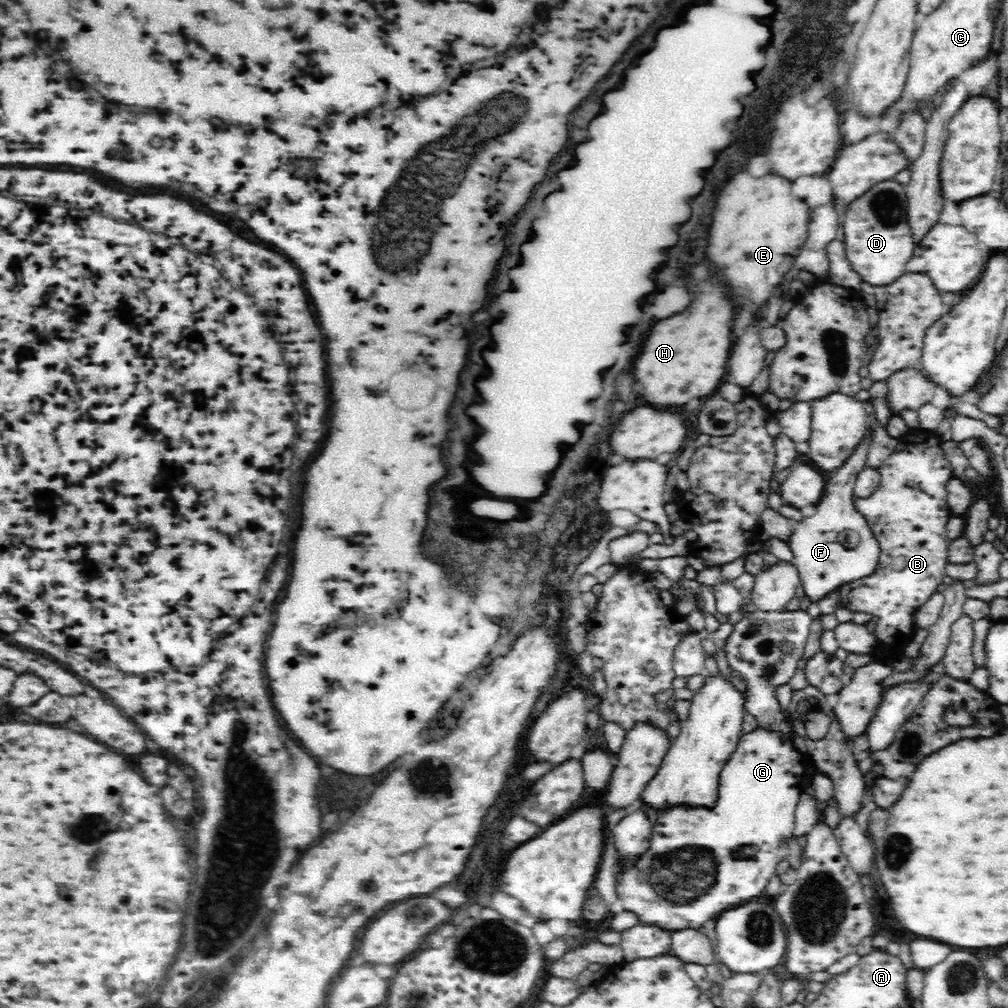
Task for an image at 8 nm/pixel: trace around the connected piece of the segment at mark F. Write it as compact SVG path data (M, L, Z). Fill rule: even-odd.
M871 432L855 454L846 460L842 468L826 478L825 491L820 502L808 513L798 516L793 531L789 534L789 545L794 553L793 562L798 567L802 588L810 602L820 602L834 589L866 578L876 572L880 564L880 543L868 525L868 521L854 506L854 486L858 473L866 466Z

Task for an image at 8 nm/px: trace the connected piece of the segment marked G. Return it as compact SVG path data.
M758 726L743 734L721 773L724 778L728 776L728 782L732 782L736 798L728 802L724 794L718 794L718 800L712 808L686 806L686 803L662 805L656 814L656 825L653 826L654 832L648 850L634 860L619 862L615 891L624 906L623 911L635 914L642 926L659 928L668 933L688 928L698 930L704 926L706 920L715 919L732 906L748 903L752 898L764 894L770 878L776 874L778 862L783 859L778 858L778 846L795 836L794 810L798 804L798 796L803 791L805 770L805 754L782 731L772 732Z

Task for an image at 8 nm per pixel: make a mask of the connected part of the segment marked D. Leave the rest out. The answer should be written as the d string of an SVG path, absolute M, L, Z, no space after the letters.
M886 180L847 206L844 218L846 260L861 282L872 286L888 286L906 272L906 262L914 256L916 242L912 228L908 226L909 201L906 186Z

